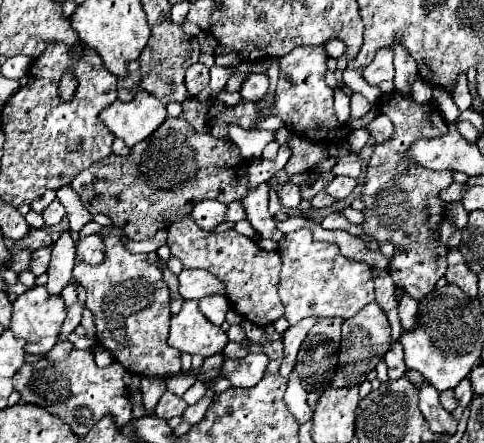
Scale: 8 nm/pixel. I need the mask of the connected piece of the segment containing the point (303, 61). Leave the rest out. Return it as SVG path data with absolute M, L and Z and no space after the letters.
M300 46L294 52L282 56L278 60L280 64L280 78L278 78L278 90L276 90L276 102L274 106L266 106L264 102L260 104L262 116L280 116L286 124L286 128L292 128L296 134L308 136L308 138L316 138L320 140L322 134L326 140L332 142L342 142L348 134L346 126L338 126L336 124L336 116L334 116L334 92L330 86L326 86L324 76L328 70L328 52L324 46Z

